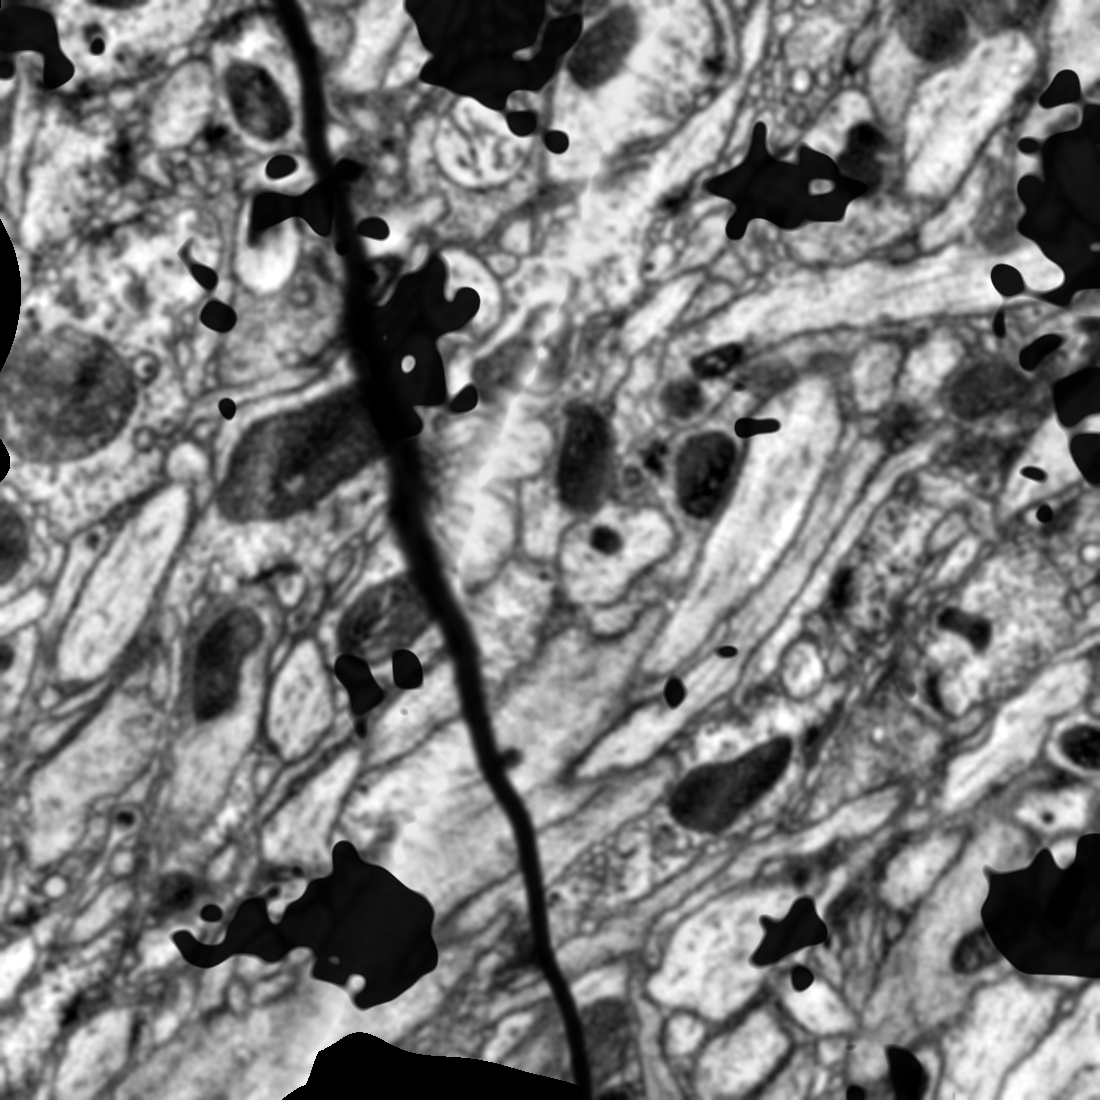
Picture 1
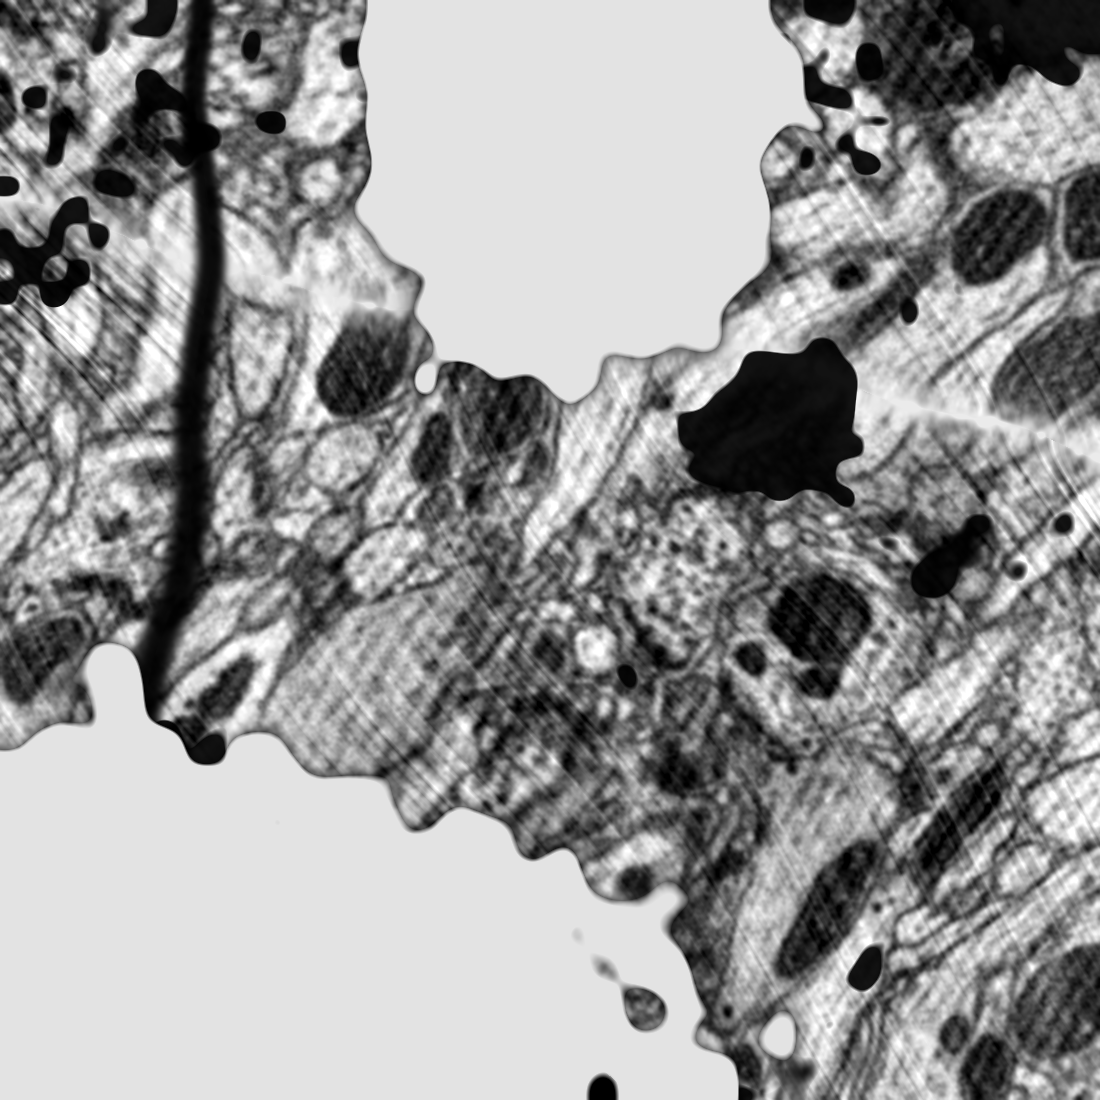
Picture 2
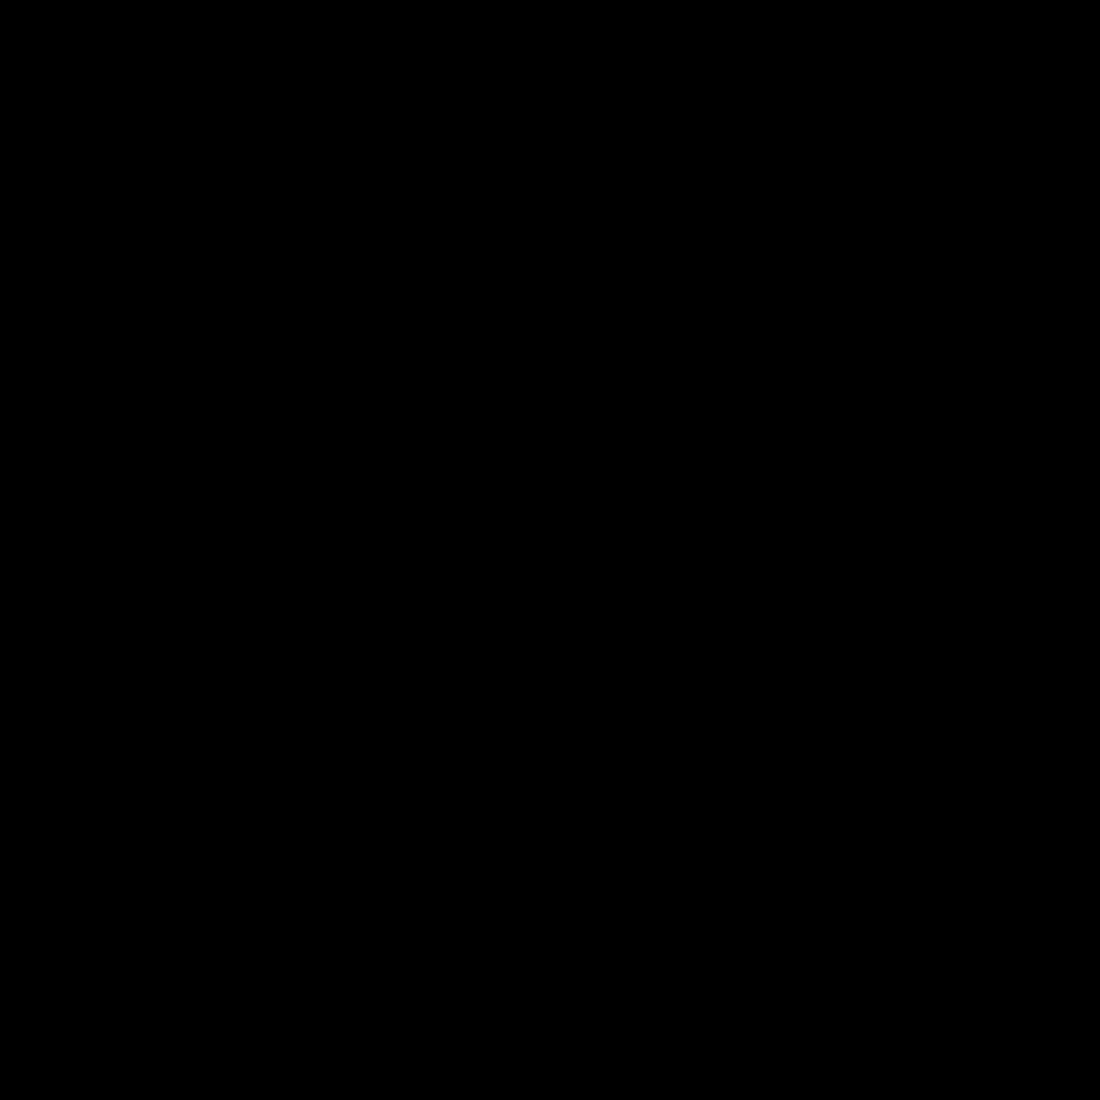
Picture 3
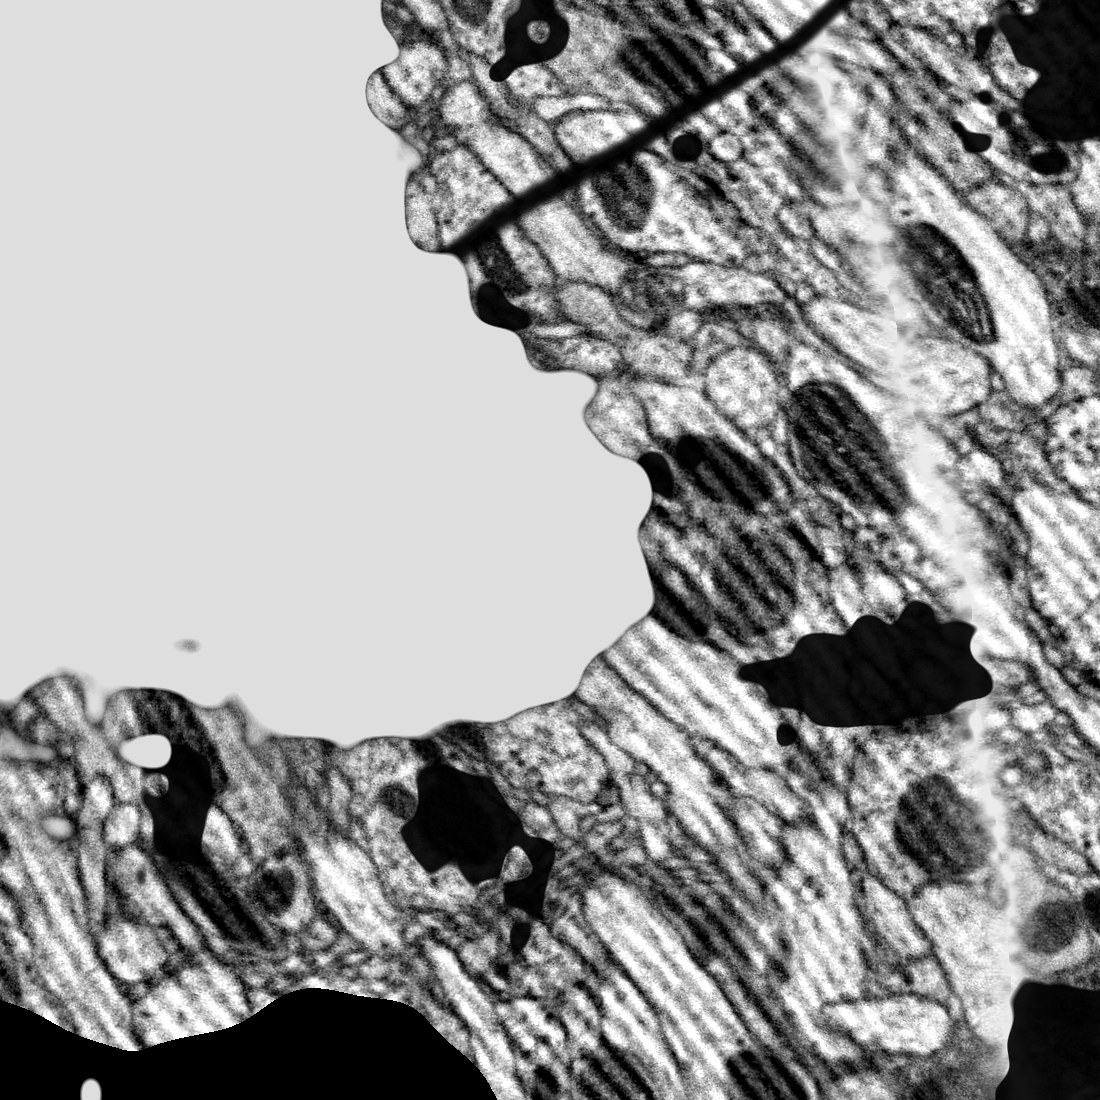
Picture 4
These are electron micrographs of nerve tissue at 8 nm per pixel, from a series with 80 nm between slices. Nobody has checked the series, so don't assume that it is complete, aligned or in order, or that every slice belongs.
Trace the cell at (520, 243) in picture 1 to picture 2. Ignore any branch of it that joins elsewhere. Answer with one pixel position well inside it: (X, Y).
(318, 182)

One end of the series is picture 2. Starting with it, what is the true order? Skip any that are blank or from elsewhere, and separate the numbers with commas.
2, 4, 1

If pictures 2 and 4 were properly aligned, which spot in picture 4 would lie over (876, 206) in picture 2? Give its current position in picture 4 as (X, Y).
(837, 1009)

